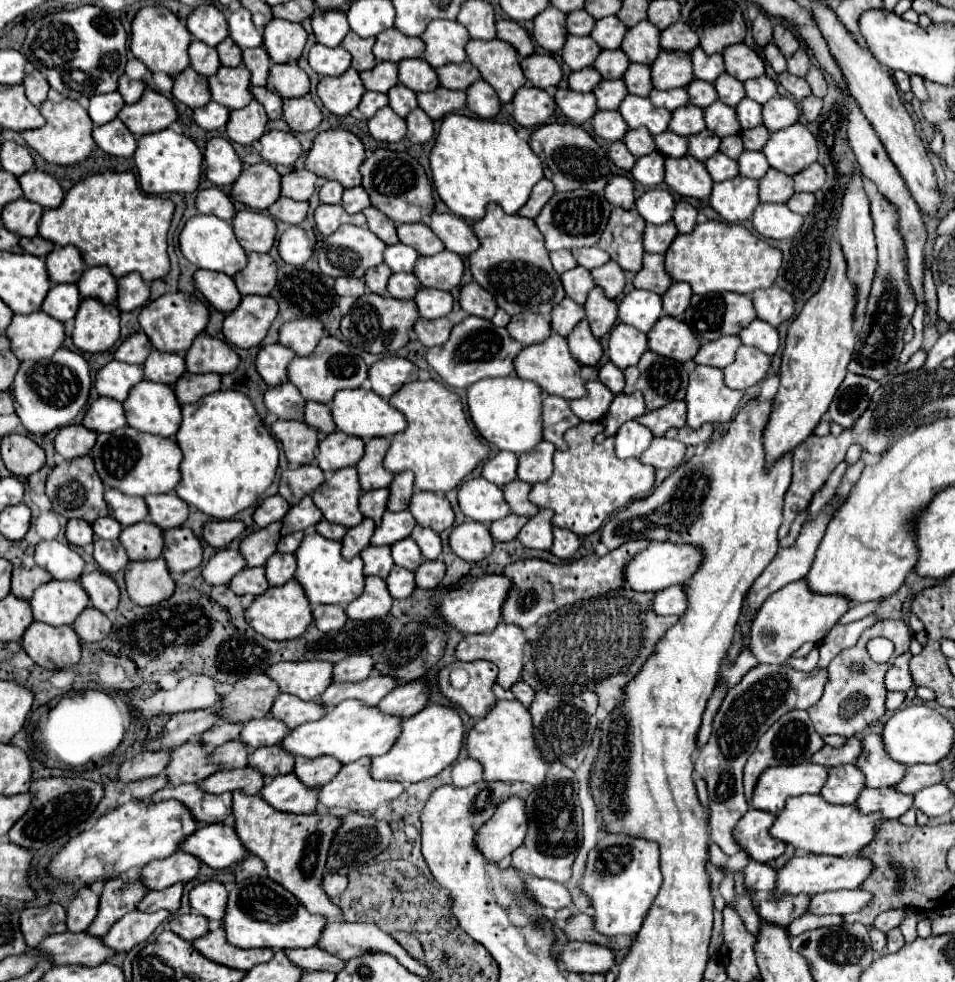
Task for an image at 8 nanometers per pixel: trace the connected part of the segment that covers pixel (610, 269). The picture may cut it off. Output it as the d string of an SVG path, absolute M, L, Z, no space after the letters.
M612 260L590 270L590 274L594 278L594 284L600 286L608 298L616 298L624 290L624 270L620 270L620 266Z

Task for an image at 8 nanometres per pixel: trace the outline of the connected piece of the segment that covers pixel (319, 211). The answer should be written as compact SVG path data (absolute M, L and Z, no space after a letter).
M320 204L314 212L316 228L324 234L330 236L334 230L338 230L342 224L354 224L354 226L366 226L364 214L346 214L346 210L340 204Z

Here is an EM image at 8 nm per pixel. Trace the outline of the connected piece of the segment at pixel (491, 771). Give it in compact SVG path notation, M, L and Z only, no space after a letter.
M498 700L488 718L482 718L474 724L466 738L468 754L482 762L484 780L500 780L500 782L526 782L532 786L540 786L552 764L546 762L538 750L532 732L532 716L530 710L524 708L518 700L506 702Z

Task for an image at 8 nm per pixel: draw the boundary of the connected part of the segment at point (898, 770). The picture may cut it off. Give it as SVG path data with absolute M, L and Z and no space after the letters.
M868 734L864 738L864 750L856 766L866 774L868 788L886 788L896 786L906 776L906 766L888 756L884 740L878 734Z

